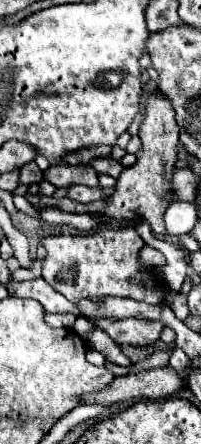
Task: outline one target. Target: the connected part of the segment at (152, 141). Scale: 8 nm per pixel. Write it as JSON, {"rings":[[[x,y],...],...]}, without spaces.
{"rings":[[[160,89],[150,91],[146,107],[144,107],[144,121],[140,125],[140,139],[142,139],[142,149],[138,153],[138,161],[124,169],[118,177],[118,183],[114,187],[114,193],[108,199],[100,199],[94,203],[74,203],[70,199],[60,199],[56,201],[54,197],[40,197],[40,195],[26,195],[32,205],[52,205],[58,207],[66,213],[90,213],[98,211],[104,213],[112,219],[130,219],[130,221],[148,221],[152,225],[152,231],[156,237],[164,235],[164,211],[168,209],[170,203],[162,195],[166,195],[170,189],[170,173],[174,171],[174,161],[176,161],[176,151],[178,151],[178,125],[176,125],[176,115],[170,99],[162,95]]]}

